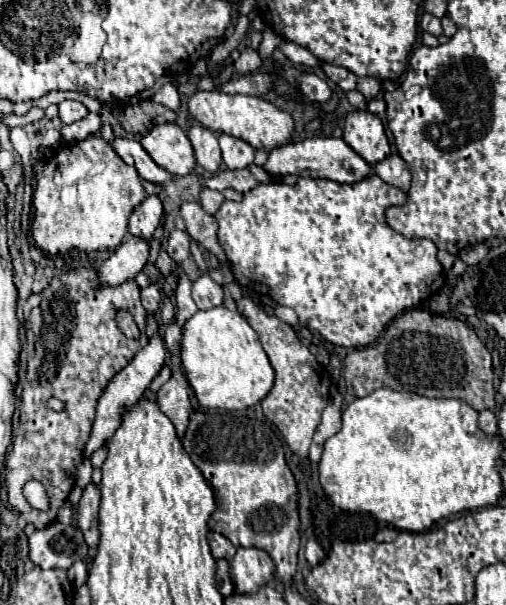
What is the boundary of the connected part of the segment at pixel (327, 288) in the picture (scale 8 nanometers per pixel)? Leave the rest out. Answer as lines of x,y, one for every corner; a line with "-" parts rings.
370,175
358,183
346,185
346,183
336,183
330,179
312,179
312,177
300,177
296,185
286,185
286,183
258,183
252,191
246,191
242,195
242,201
224,201
224,205
220,207
220,211
214,215
216,223
218,223
218,243
224,249
230,269
234,273
234,279
244,287
244,289
260,289
264,287
268,291
268,295
278,301
280,305
286,305
290,309
294,309
298,313
300,325
308,327
314,333
320,333
324,339
328,339
334,345
340,347
366,347
372,341
376,341
376,337
384,331
384,327
400,313
418,307
424,299
428,299
432,295
432,287
440,287
444,285
444,269
440,265
440,261
436,259
436,245
430,239
406,239
400,233
396,233
394,229
390,229
384,221
384,211
390,205
404,205
408,199
408,195
404,191
400,191
394,185
384,183
380,177

